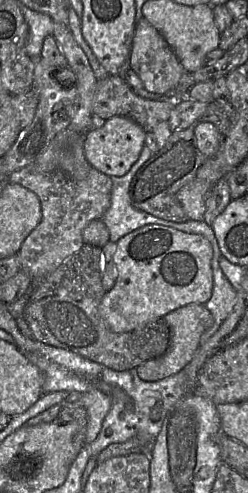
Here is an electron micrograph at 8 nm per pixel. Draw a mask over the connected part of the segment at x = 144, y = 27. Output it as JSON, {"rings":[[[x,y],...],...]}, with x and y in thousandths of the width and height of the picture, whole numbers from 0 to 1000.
{"rings":[[[581,34],[544,53],[544,69],[524,108],[524,138],[573,162],[581,181],[649,195],[702,181],[750,146],[653,69]]]}

